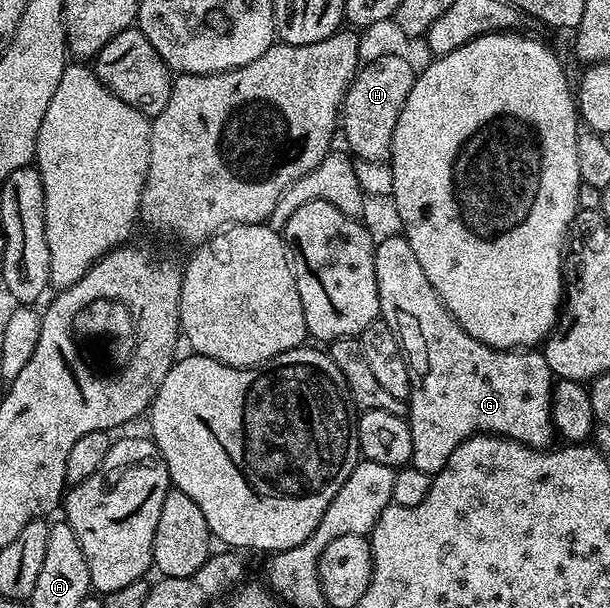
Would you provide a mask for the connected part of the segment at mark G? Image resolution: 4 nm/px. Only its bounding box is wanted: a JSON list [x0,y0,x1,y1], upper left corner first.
[373,234,556,475]

